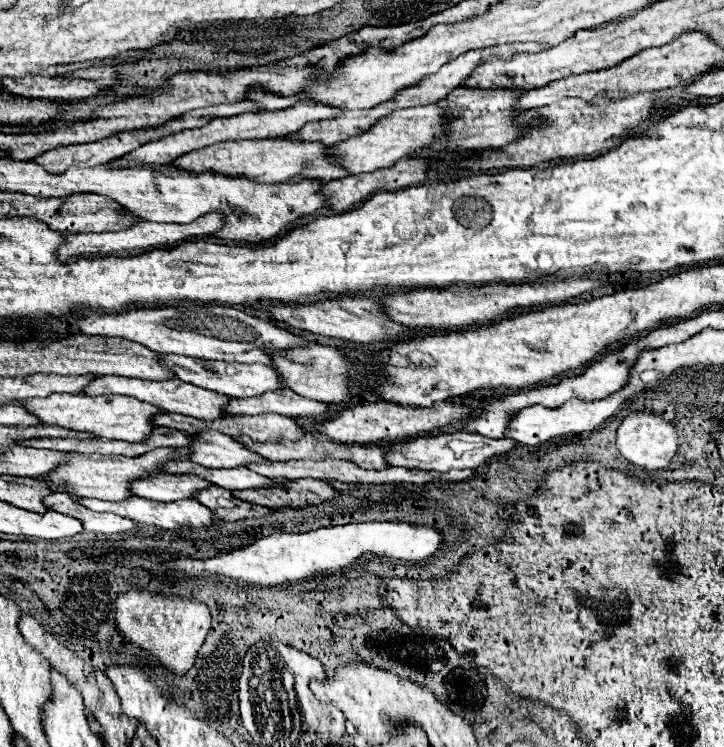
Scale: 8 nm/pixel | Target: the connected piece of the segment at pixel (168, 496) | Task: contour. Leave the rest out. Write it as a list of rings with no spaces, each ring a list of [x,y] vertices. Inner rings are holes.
[[[183,474],[183,476],[151,476],[145,480],[133,482],[133,494],[155,500],[155,502],[177,502],[185,498],[193,498],[193,492],[199,492],[201,488],[209,488],[213,484],[207,484],[205,478],[197,474]]]

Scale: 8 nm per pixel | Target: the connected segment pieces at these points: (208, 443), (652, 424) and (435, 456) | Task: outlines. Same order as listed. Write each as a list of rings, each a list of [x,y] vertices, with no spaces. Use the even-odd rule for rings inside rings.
[[[215,430],[197,434],[191,450],[191,460],[205,468],[239,468],[251,462],[267,462],[263,460],[263,456],[257,456],[241,442]]]
[[[635,412],[635,414],[629,414],[617,428],[617,448],[631,464],[645,470],[659,470],[659,468],[665,468],[669,460],[675,456],[677,434],[673,424],[667,422],[661,414]]]
[[[453,432],[453,434],[439,434],[439,436],[419,436],[415,440],[405,440],[397,442],[387,450],[387,462],[393,466],[403,466],[403,468],[421,468],[421,470],[433,470],[433,472],[449,472],[453,468],[463,470],[463,468],[479,468],[485,464],[489,458],[503,456],[509,450],[513,450],[517,444],[513,440],[501,438],[487,438],[475,432]]]

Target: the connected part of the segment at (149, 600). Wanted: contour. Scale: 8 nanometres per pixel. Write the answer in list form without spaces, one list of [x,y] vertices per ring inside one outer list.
[[[131,590],[121,594],[117,598],[115,620],[117,630],[127,644],[149,652],[149,656],[153,656],[161,668],[175,676],[185,676],[191,670],[195,656],[205,642],[205,634],[211,626],[211,616],[203,602],[157,596],[147,590]]]

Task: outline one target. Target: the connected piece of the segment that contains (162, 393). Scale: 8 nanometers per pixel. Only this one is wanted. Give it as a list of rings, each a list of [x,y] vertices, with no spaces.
[[[97,376],[87,388],[85,394],[89,396],[99,396],[99,394],[121,394],[121,396],[131,396],[141,402],[157,404],[165,412],[177,412],[185,416],[193,416],[199,420],[219,420],[229,416],[225,412],[225,404],[229,404],[227,396],[221,396],[217,392],[209,392],[205,388],[197,388],[195,384],[185,384],[181,380],[165,380],[165,382],[155,382],[155,380],[139,380],[139,378],[123,378],[123,376]]]

